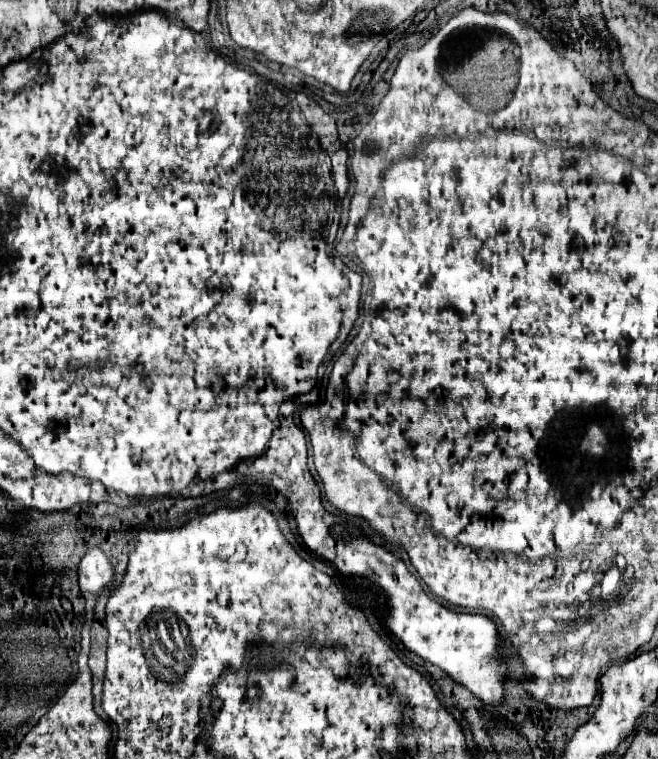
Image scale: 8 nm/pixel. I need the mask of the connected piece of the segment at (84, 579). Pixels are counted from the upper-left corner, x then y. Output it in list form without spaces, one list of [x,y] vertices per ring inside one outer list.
[[[91,548],[79,564],[79,586],[87,600],[87,608],[95,608],[95,602],[103,588],[111,584],[115,568],[101,548]]]

